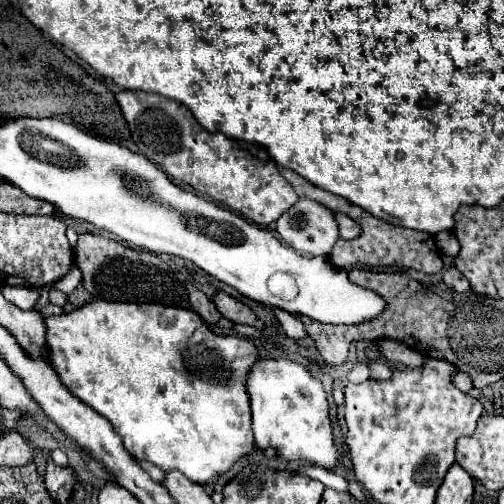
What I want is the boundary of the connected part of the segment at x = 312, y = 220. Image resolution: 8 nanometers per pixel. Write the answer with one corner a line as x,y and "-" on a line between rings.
300,198
292,208
288,208
288,212
284,212
278,218
276,232
282,236
286,244
290,244
294,250
306,256
328,256
328,252
334,248
336,240
340,238
334,212
324,208
320,202
308,198

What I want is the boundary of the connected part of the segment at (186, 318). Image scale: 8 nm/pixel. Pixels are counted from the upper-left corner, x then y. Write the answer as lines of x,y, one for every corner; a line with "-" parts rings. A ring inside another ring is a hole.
94,298
80,308
44,318
46,326
46,360
54,368
54,372
60,376
60,382
84,404
88,404
92,410
96,410
100,416
104,416
116,434
122,438
124,448
136,458
136,460
148,460
156,466
160,466
164,472
168,470
180,470
186,478
204,484
210,482
214,476
226,472
232,468
232,464
238,460
238,456
250,454
254,448
254,436
252,436
252,416
250,416
250,402
246,392
246,374
252,368
252,364
260,358
256,352
256,346
250,338
244,336
218,336
202,322
202,318
186,308
176,306
164,306
159,303
136,303
136,302
106,302
100,298

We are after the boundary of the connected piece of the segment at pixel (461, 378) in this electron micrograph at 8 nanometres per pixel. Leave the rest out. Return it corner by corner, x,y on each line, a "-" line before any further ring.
454,370
454,372
452,372
452,384
454,384
458,390
462,390
462,392
470,392
470,390
474,388
472,378
470,378
466,372
460,372
460,370

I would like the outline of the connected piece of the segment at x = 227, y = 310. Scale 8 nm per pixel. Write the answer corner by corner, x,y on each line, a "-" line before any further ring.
218,292
218,294
214,296
214,304
218,306
220,314
222,314
224,318
228,318
230,322
248,324
248,326
256,326
256,328
264,328
264,322
262,322
262,326
258,326
260,320
256,318
256,314
254,314
246,304
238,302
236,298
228,296
226,292

